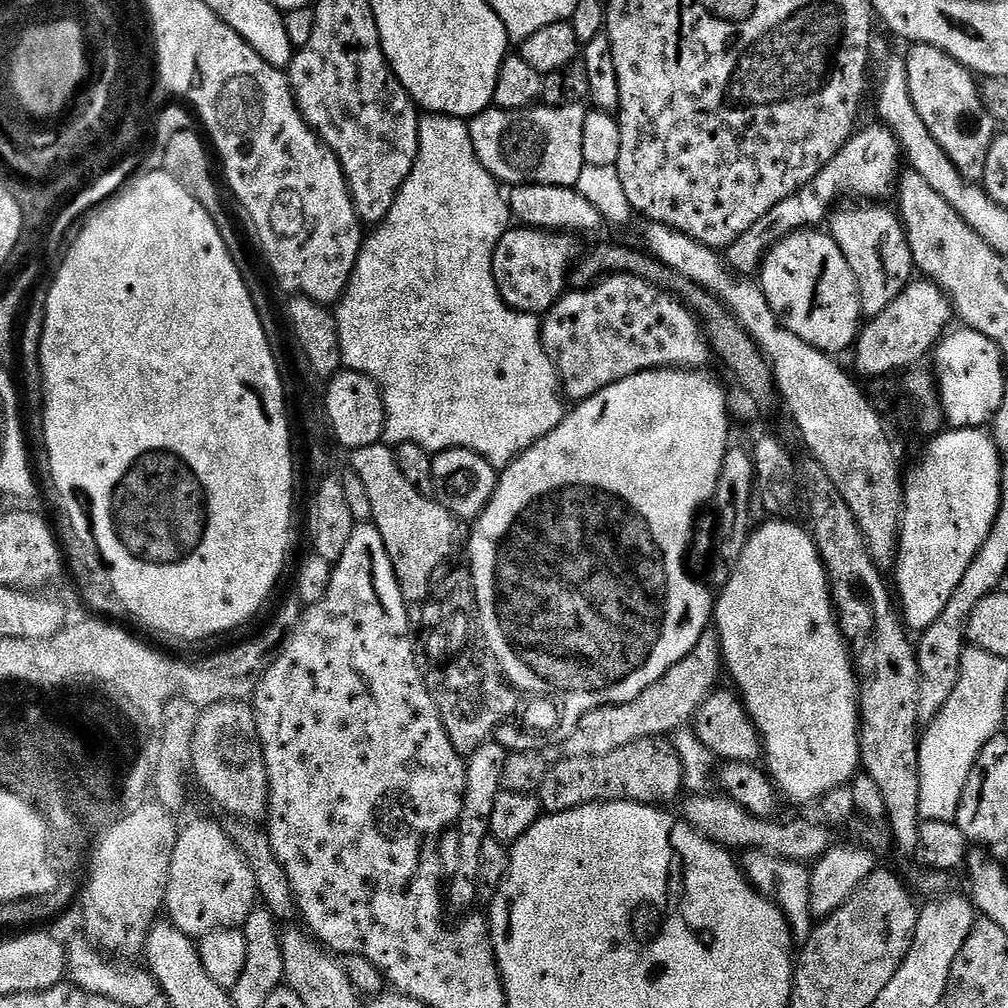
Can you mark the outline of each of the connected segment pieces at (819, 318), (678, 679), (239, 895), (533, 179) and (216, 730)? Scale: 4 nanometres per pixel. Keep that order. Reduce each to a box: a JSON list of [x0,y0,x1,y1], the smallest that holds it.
[[758,230,862,354],[562,630,722,758],[166,820,258,938],[468,104,587,188],[192,700,268,822]]

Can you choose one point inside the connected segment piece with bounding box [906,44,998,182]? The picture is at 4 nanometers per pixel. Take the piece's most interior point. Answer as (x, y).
(946, 94)

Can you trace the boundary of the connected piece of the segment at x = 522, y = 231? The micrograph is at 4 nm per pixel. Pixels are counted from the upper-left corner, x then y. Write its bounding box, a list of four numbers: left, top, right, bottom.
[492,227,581,312]

